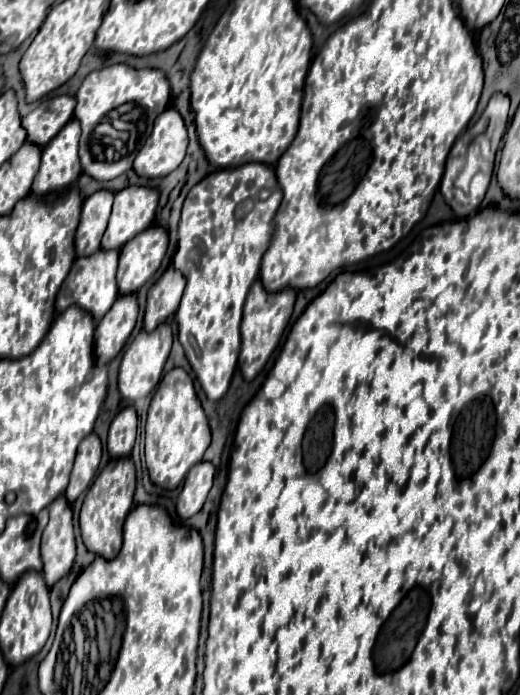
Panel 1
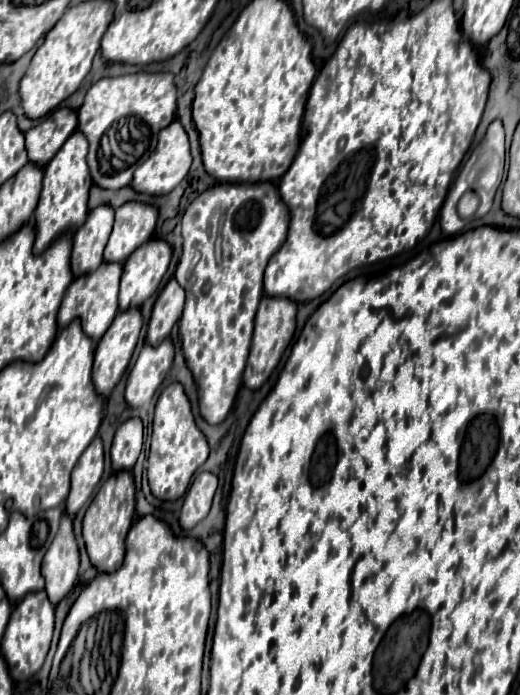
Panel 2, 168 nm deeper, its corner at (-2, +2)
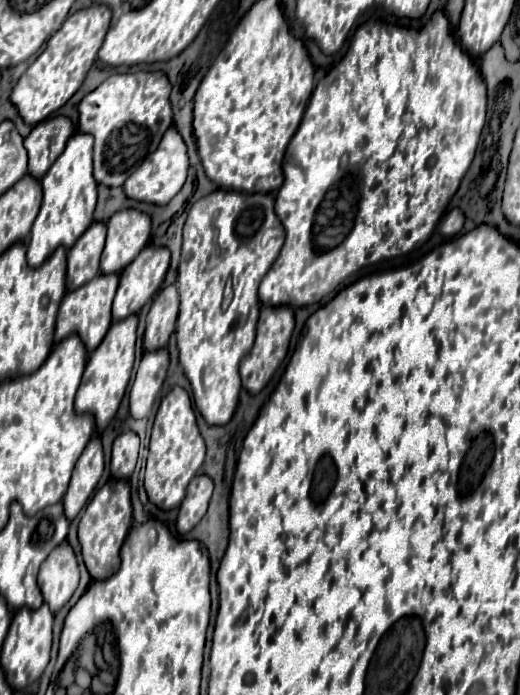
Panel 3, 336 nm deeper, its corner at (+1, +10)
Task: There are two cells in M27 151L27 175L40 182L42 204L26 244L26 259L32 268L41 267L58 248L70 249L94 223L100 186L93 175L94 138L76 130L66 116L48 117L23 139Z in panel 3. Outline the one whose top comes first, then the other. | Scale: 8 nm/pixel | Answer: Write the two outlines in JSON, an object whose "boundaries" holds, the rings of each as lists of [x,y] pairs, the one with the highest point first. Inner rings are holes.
{"boundaries":[[[[51,115],[33,127],[30,135],[23,139],[27,151],[27,175],[42,180],[55,160],[62,155],[68,139],[75,131],[76,125],[61,115]]],[[[76,130],[62,155],[39,181],[43,190],[42,204],[26,244],[26,259],[32,268],[41,267],[58,248],[72,248],[94,223],[100,186],[93,175],[93,146],[92,135]]]]}

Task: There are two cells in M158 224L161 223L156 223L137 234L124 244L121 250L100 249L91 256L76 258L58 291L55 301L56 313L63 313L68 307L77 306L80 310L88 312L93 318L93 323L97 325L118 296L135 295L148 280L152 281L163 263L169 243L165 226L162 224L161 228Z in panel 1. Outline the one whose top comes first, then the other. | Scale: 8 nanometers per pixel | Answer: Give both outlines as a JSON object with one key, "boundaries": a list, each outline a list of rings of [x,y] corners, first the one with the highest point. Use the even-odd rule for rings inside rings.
{"boundaries":[[[[161,223],[143,230],[118,250],[116,281],[121,296],[135,295],[160,269],[169,239],[165,226],[158,224]]],[[[103,250],[91,256],[76,258],[69,275],[61,285],[56,301],[56,313],[63,313],[70,306],[77,306],[85,310],[93,318],[93,323],[98,324],[103,315],[107,314],[117,297],[120,296],[117,288],[116,274],[118,270],[118,250]]]]}

